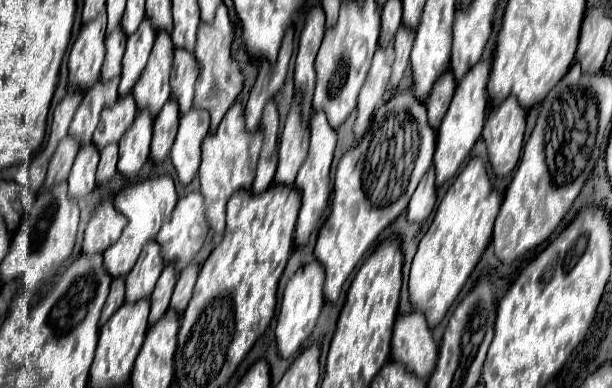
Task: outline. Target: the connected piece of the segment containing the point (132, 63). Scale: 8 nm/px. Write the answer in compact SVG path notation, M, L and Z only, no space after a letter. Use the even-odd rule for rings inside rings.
M145 18L143 24L139 26L139 32L131 34L127 40L127 50L123 56L123 72L121 72L121 84L119 84L119 96L127 96L131 94L135 82L139 80L151 48L155 42L155 30L151 26L151 22Z

